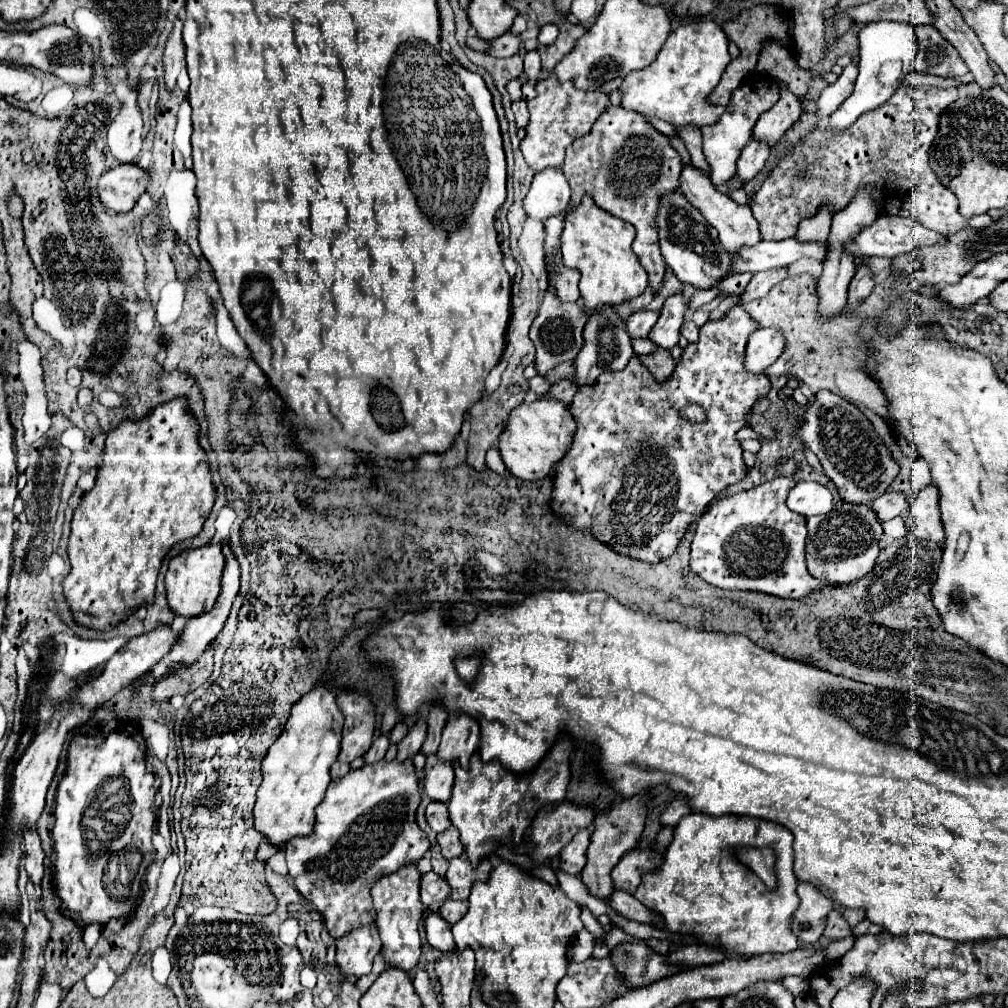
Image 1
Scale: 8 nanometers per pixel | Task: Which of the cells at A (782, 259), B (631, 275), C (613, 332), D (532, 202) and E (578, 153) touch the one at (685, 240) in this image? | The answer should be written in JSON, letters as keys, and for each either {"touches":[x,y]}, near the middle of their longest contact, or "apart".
{"A":{"touches":[729,263]},"B":"apart","C":"apart","D":"apart","E":{"touches":[656,224]}}

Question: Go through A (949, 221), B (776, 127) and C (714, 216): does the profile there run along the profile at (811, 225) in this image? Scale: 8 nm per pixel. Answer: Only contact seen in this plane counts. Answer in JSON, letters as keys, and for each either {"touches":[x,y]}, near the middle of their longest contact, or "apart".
{"A":{"touches":[814,214]},"B":"apart","C":"apart"}

